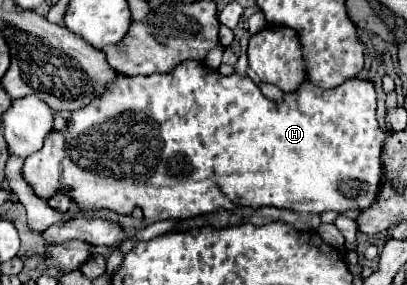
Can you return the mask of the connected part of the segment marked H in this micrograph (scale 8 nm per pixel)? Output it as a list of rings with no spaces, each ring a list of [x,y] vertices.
[[[188,61],[176,67],[172,75],[136,75],[126,77],[118,75],[108,83],[108,91],[100,95],[100,99],[94,99],[88,103],[88,107],[82,107],[80,111],[72,113],[70,121],[64,129],[52,131],[48,139],[44,139],[44,147],[32,155],[22,165],[22,177],[30,185],[32,193],[44,201],[48,201],[58,189],[64,189],[74,203],[78,203],[84,211],[100,211],[108,209],[120,215],[130,215],[136,207],[144,213],[144,225],[152,225],[156,221],[164,219],[190,219],[198,215],[212,213],[216,209],[234,209],[234,207],[252,207],[258,209],[262,205],[266,207],[280,207],[290,209],[296,213],[324,213],[324,211],[350,211],[350,209],[366,209],[374,203],[382,179],[382,143],[386,139],[386,133],[378,127],[376,121],[376,91],[374,85],[362,79],[348,79],[336,89],[324,91],[312,83],[304,83],[304,87],[298,87],[292,93],[286,93],[280,101],[270,101],[264,97],[258,89],[258,85],[240,73],[232,75],[220,75],[218,69],[206,67],[206,63]]]

